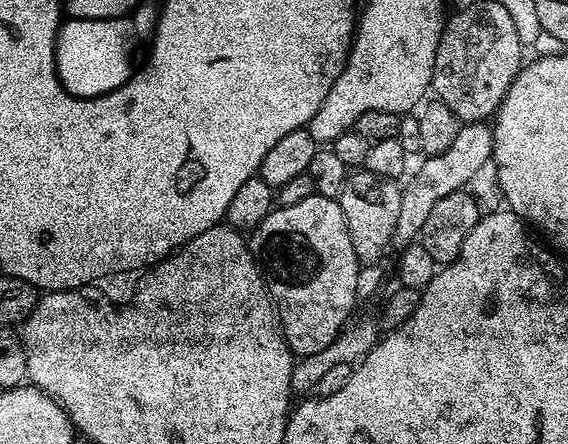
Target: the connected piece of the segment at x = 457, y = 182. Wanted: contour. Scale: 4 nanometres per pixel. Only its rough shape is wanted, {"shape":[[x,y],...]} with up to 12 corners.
{"shape":[[487,122],[460,125],[402,187],[392,243],[412,245],[429,208],[492,161]]}

